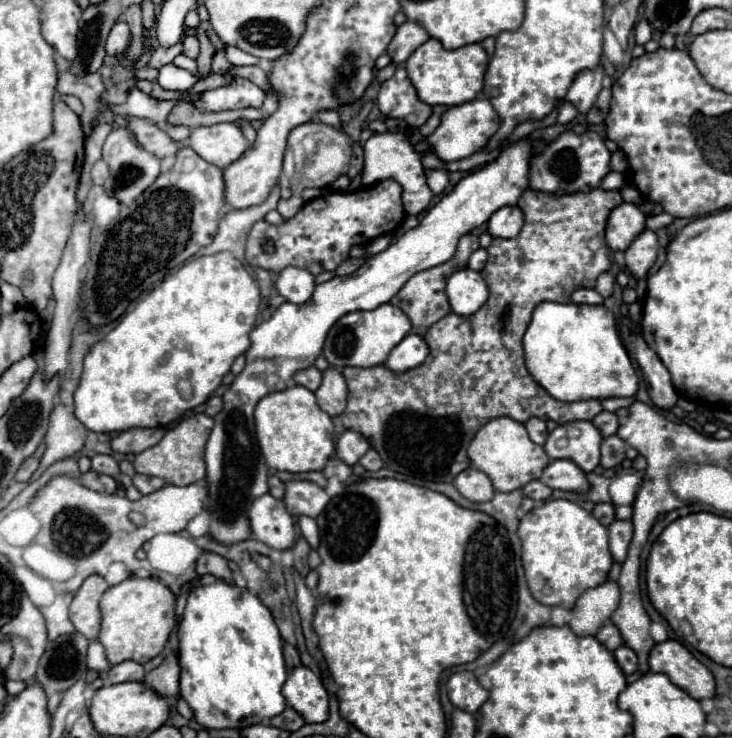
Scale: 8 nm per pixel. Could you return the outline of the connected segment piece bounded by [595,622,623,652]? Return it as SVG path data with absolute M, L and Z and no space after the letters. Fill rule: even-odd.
M607 622L607 624L597 632L595 638L597 638L597 640L599 640L607 650L611 650L611 652L623 644L623 638L621 638L617 626L611 624L611 622Z

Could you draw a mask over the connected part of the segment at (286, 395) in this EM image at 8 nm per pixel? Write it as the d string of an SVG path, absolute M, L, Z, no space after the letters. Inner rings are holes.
M303 386L265 396L255 408L255 430L265 462L273 470L297 474L323 470L335 452L331 416L317 406L315 394Z

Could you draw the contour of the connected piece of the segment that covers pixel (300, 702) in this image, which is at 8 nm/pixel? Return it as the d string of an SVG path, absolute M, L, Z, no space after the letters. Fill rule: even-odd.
M297 666L289 672L283 684L283 696L287 698L289 706L295 708L305 722L325 722L329 714L327 692L321 680L307 668Z

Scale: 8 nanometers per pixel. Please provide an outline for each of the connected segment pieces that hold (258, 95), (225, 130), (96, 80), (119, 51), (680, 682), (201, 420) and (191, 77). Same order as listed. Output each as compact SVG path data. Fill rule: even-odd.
M233 78L229 86L207 90L203 92L201 100L195 104L205 112L219 112L219 110L239 110L239 108L261 108L265 100L265 92L245 78Z
M229 122L193 130L187 144L203 160L219 168L227 168L249 148L243 132L235 124L229 124Z
M65 66L65 68L59 70L57 90L61 94L77 96L83 102L85 112L81 114L81 122L83 122L85 134L89 136L91 134L91 124L97 122L99 110L101 110L103 82L101 82L99 72L95 72L95 74L83 74L83 78L75 78L75 74L71 74L71 68Z
M117 22L109 36L107 36L107 42L105 42L105 50L109 56L123 56L127 52L127 46L129 46L129 40L131 40L131 32L129 32L129 26L125 22Z
M677 640L655 644L649 658L651 672L665 672L675 686L687 690L695 700L713 698L715 680L713 674Z
M195 414L183 422L179 422L173 430L169 430L159 444L153 448L141 452L135 458L135 470L145 476L157 476L163 478L167 484L175 486L189 486L195 482L201 482L205 478L205 460L203 460L203 450L205 442L211 434L213 428L213 418L207 414Z
M167 64L159 70L159 86L165 90L189 90L201 76L199 74L191 74L189 70L177 68L173 64Z

